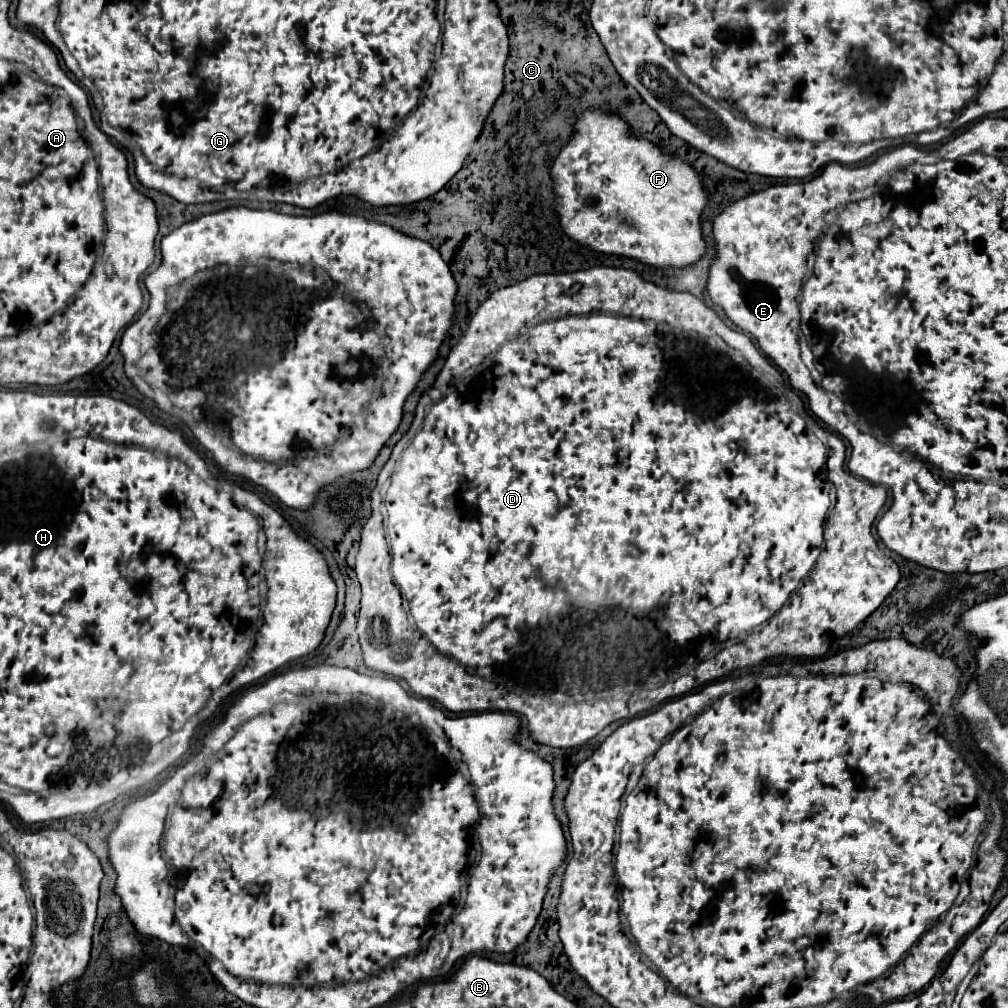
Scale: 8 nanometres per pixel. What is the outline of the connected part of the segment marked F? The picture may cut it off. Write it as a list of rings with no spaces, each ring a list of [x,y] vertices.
[[[596,110],[584,112],[576,128],[578,134],[570,138],[568,146],[562,148],[552,166],[554,192],[558,196],[556,210],[562,230],[582,246],[598,252],[630,256],[648,266],[682,268],[694,264],[706,248],[700,230],[700,214],[708,200],[694,168],[680,158],[666,156],[648,140],[632,138],[628,134],[628,124],[618,116],[608,116]]]

